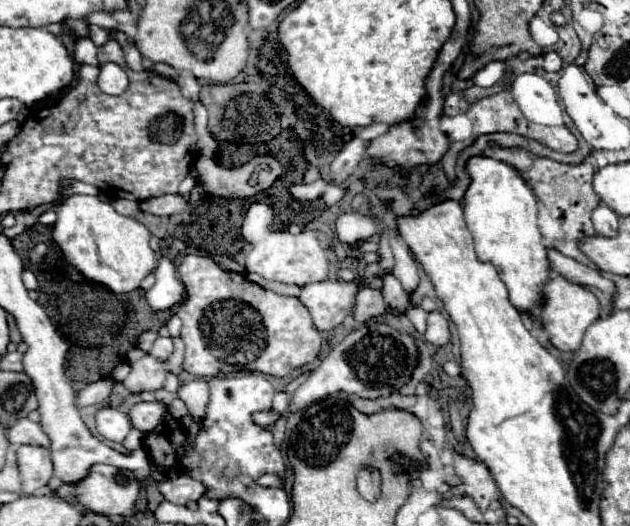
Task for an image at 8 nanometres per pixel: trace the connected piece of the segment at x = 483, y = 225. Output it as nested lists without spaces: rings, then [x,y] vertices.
[[[472,156],[466,162],[470,176],[468,190],[462,198],[464,220],[474,236],[476,254],[482,262],[496,266],[500,280],[506,284],[510,302],[518,310],[528,310],[538,316],[542,304],[542,286],[550,274],[546,260],[546,246],[538,230],[538,200],[528,182],[518,170],[502,160],[488,156]]]

